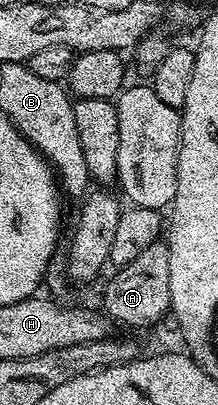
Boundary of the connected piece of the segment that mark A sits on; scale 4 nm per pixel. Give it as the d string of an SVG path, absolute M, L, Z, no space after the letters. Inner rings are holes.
M159 239L135 262L116 269L112 273L113 281L105 288L105 308L103 312L114 325L126 324L129 328L149 328L170 315L171 309L171 254L169 245ZM117 323L117 324L116 324Z

